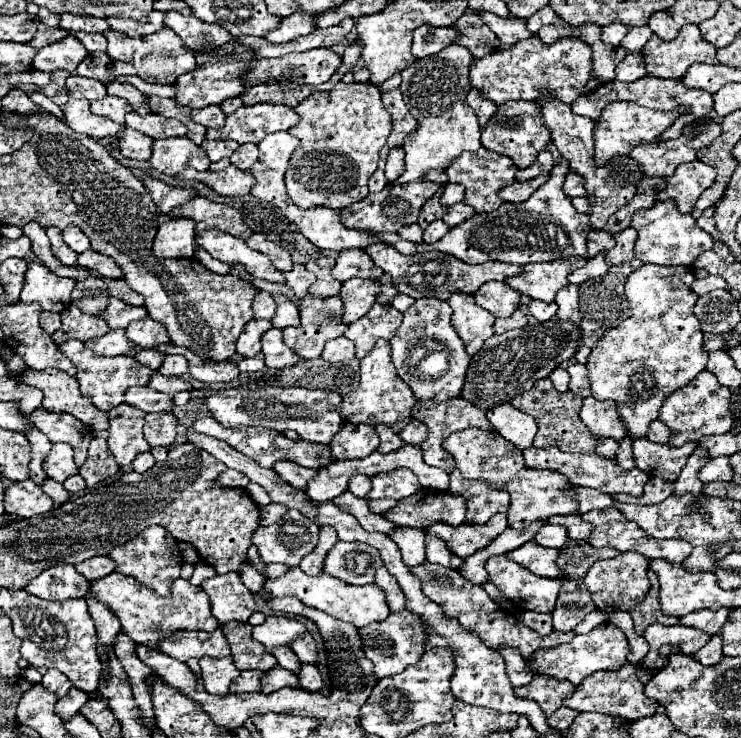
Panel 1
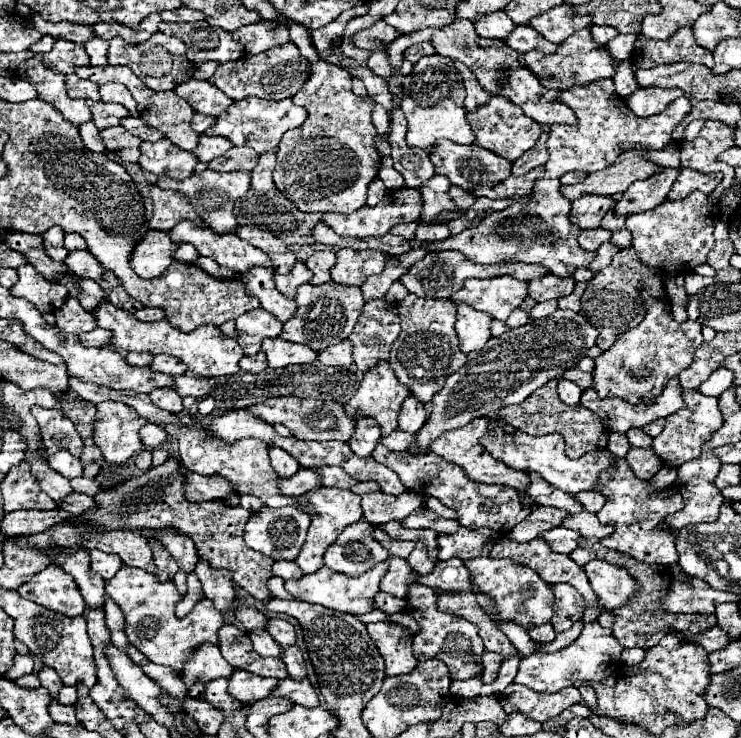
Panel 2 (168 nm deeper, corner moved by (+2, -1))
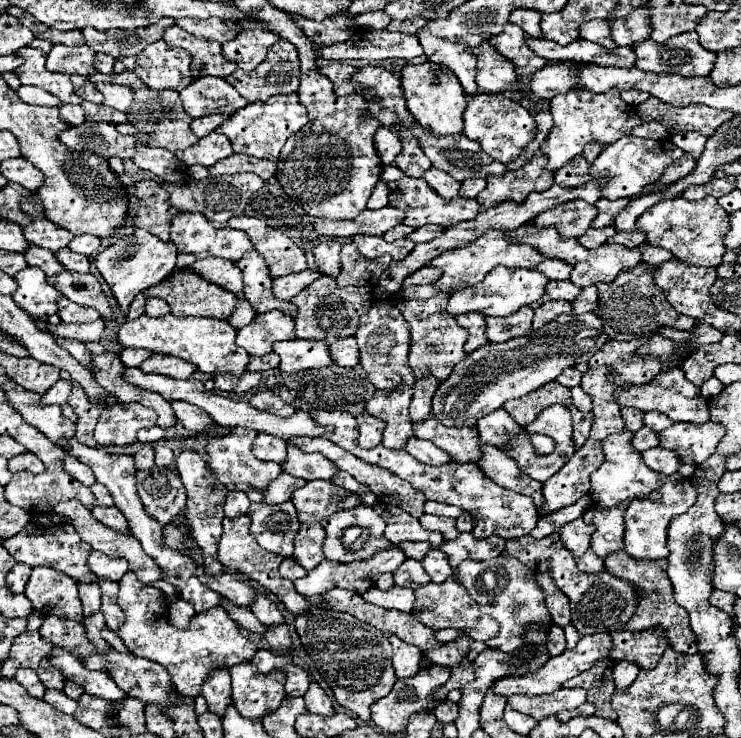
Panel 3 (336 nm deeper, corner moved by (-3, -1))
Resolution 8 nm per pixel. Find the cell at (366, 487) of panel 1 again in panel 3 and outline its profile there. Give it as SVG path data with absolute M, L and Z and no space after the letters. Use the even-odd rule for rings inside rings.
M288 443L288 459L282 465L282 469L286 473L292 473L294 477L302 477L306 481L312 481L312 479L332 481L334 475L338 473L336 465L332 461L328 461L326 457L322 457L320 453L304 453L292 443Z

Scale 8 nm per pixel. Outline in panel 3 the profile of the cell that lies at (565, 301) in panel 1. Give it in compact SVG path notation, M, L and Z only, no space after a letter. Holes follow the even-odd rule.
M596 285L584 287L582 293L576 297L576 301L572 301L572 313L580 315L580 313L594 311L596 303L598 303L598 289L596 289Z

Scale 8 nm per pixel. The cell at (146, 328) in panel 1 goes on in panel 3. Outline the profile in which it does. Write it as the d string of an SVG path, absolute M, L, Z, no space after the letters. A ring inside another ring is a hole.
M146 299L146 315L148 317L164 317L166 313L170 313L170 305L162 299Z

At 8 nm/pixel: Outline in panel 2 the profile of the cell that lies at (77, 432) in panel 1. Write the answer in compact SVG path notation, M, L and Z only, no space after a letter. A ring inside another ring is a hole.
M33 407L31 413L37 419L39 429L43 431L43 445L47 447L47 453L57 453L61 449L67 449L71 455L79 457L83 449L83 439L79 437L75 425L65 417L61 409L43 409Z

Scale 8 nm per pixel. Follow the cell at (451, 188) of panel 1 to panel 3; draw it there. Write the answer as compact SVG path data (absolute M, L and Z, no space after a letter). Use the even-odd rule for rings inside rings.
M466 179L466 181L462 181L460 197L476 199L476 195L478 195L482 189L486 189L486 179Z

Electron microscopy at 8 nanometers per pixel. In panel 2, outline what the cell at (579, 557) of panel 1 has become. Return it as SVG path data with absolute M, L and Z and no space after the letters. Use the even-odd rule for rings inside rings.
M601 543L592 547L578 547L569 555L579 566L586 565L589 561L598 559L607 561L611 565L619 565L623 567L633 579L639 581L635 595L629 597L629 601L623 607L617 607L613 611L615 615L615 623L613 623L613 635L617 637L617 641L623 647L641 647L641 649L651 649L653 645L657 645L667 633L679 631L681 635L685 635L683 643L691 643L691 639L695 639L699 633L711 629L713 625L717 625L717 617L715 615L673 615L667 613L665 609L661 609L661 601L663 597L669 593L669 585L671 585L671 569L669 567L659 567L659 565L643 565L639 561L635 561L633 557L627 557L623 553L611 551L607 547L603 547ZM651 571L653 571L653 583L651 583Z

